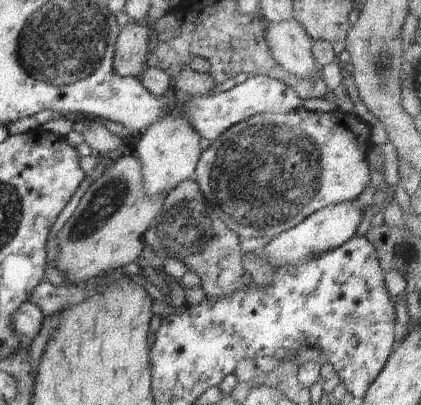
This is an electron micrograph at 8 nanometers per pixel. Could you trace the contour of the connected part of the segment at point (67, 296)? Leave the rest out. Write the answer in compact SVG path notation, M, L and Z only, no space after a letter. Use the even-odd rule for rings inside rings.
M43 279L33 289L33 293L27 297L27 302L36 303L37 307L43 310L45 319L49 319L49 317L53 318L55 313L67 309L69 305L77 305L77 303L89 299L93 293L97 293L95 287L95 280L87 285L57 287Z

